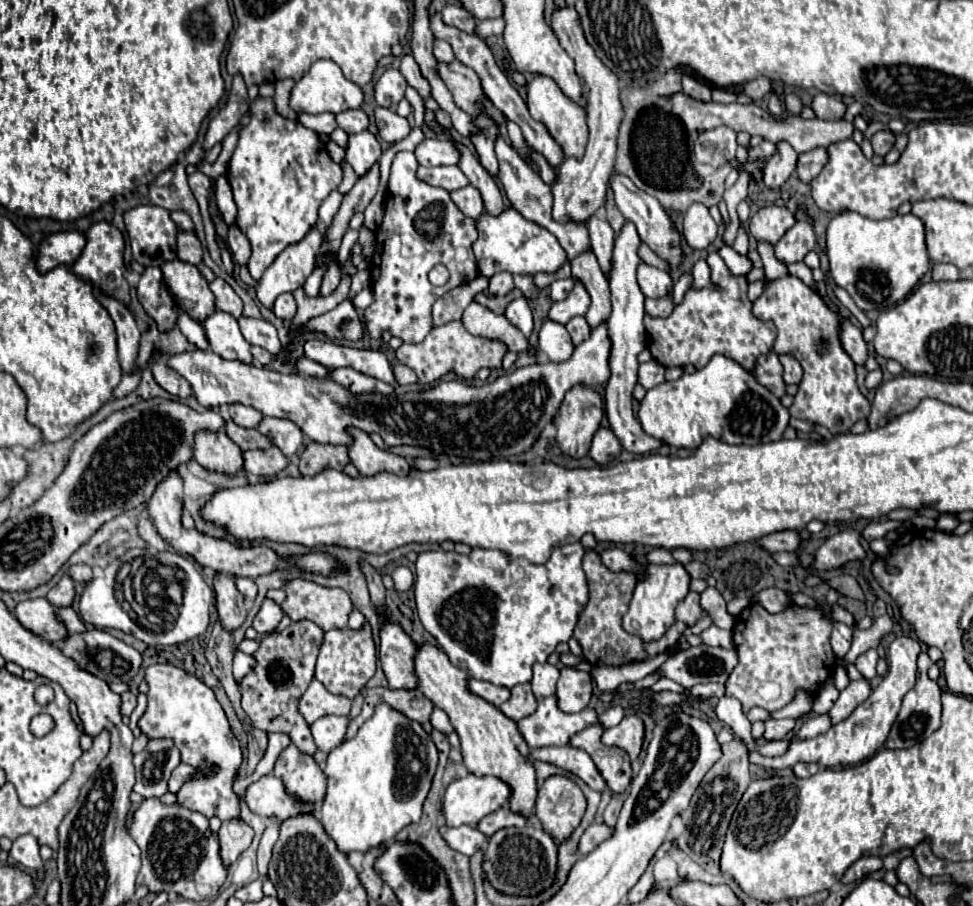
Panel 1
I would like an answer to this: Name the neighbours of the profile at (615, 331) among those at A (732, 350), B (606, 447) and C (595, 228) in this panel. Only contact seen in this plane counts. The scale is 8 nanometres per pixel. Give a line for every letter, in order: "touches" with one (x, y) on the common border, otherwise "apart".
A: touches (645, 330)
B: touches (617, 437)
C: touches (611, 257)

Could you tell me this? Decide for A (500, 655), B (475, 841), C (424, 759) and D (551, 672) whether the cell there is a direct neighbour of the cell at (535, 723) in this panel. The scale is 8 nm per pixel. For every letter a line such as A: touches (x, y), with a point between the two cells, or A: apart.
A: apart
B: apart
C: apart
D: touches (546, 696)

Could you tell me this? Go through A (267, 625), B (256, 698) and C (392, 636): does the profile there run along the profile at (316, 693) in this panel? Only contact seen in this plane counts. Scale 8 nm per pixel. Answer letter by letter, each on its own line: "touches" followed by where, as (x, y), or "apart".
A: apart
B: touches (298, 702)
C: apart

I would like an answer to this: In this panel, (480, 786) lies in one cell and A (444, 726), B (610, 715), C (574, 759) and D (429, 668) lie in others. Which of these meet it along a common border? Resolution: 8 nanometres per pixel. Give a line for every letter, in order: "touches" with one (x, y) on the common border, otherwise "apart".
A: apart
B: apart
C: apart
D: touches (497, 778)

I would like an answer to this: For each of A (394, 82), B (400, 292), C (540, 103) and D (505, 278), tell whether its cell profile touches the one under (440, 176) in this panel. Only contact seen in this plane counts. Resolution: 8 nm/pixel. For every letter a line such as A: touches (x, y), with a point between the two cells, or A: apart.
A: apart
B: touches (429, 183)
C: apart
D: apart

